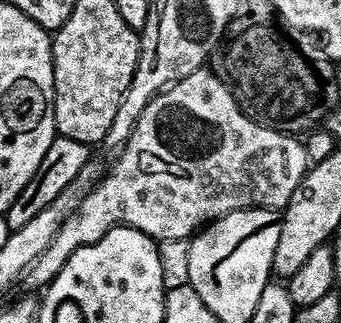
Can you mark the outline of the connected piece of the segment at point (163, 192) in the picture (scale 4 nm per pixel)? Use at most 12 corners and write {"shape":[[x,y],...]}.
{"shape":[[207,67],[138,114],[22,277],[117,226],[187,241],[283,210],[310,161]]}

